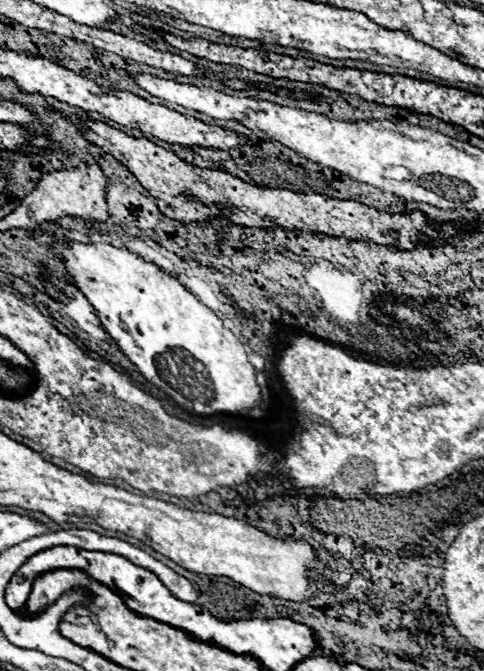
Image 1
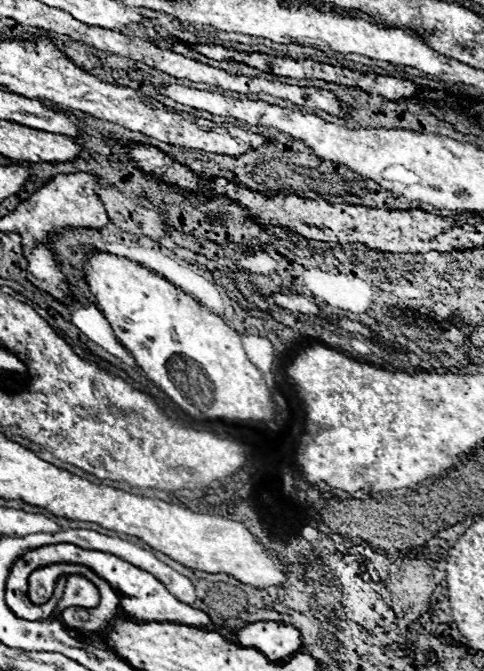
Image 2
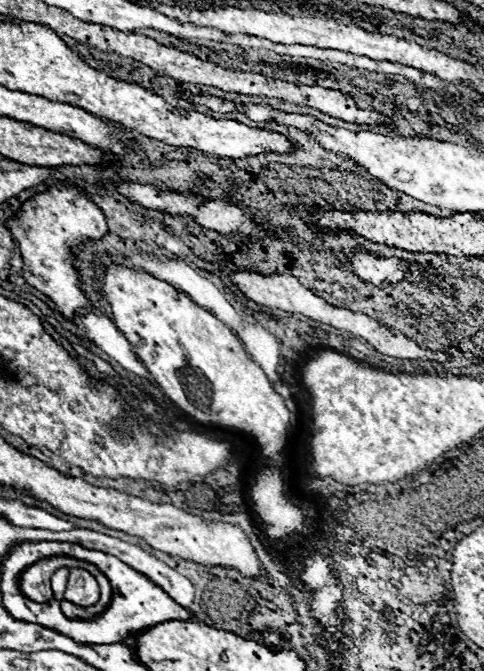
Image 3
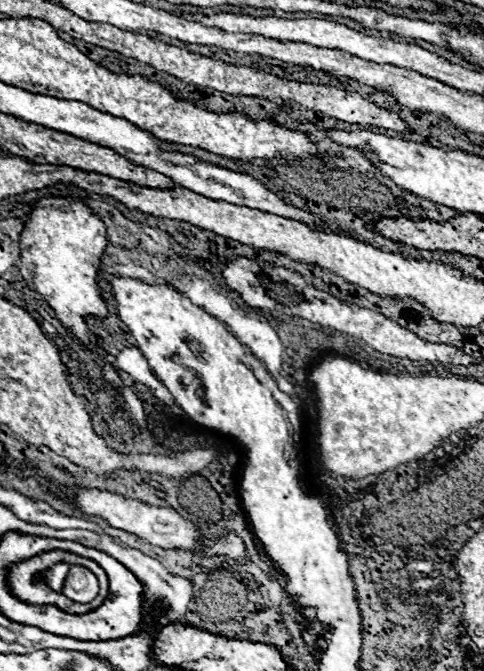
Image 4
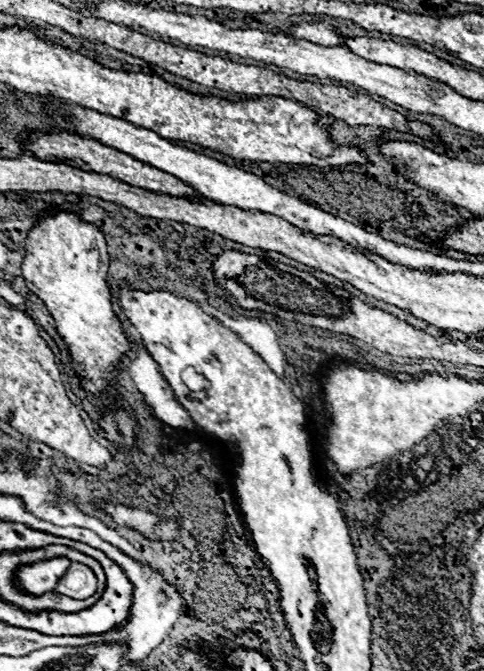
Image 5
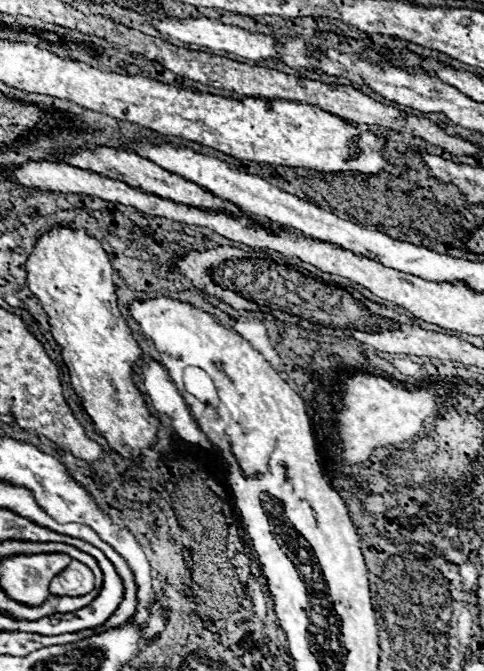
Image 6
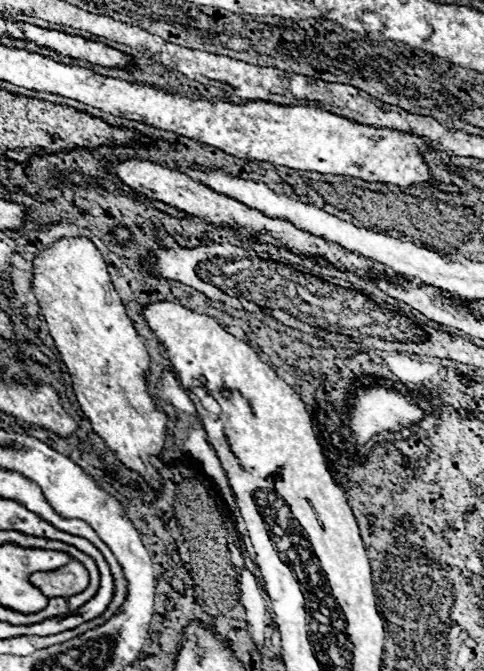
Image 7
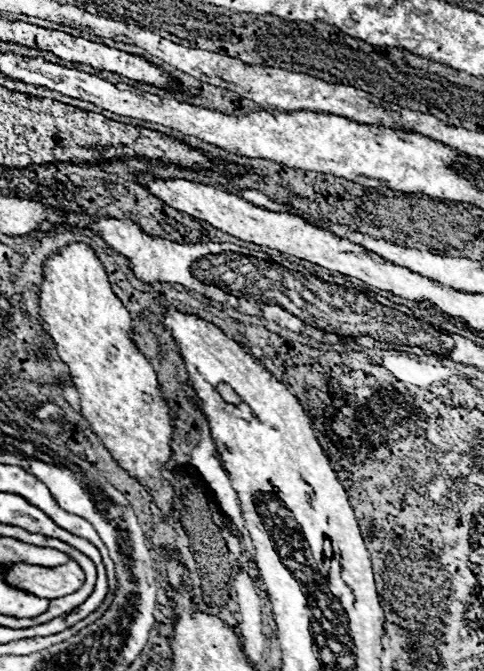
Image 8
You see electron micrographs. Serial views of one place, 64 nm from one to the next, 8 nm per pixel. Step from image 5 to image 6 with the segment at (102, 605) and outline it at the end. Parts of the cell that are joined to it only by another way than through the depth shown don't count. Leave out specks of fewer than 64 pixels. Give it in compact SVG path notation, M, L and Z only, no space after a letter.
M56 534L56 540L64 540L64 544L70 544L74 548L90 554L100 564L100 570L104 572L104 586L100 590L100 596L92 604L88 604L88 628L102 626L116 612L118 604L124 598L124 582L122 582L120 574L116 572L114 564L98 548L84 544L82 540L76 540L70 536L60 536L60 534Z

